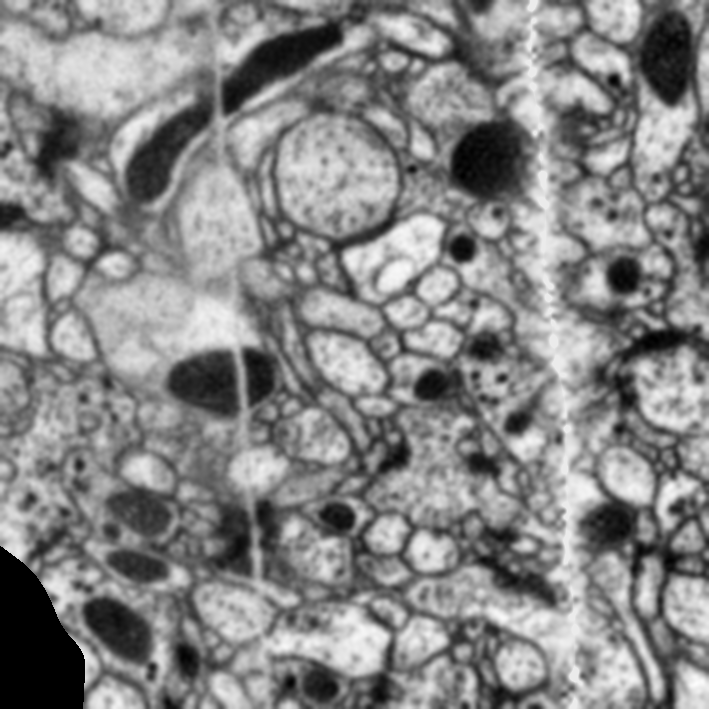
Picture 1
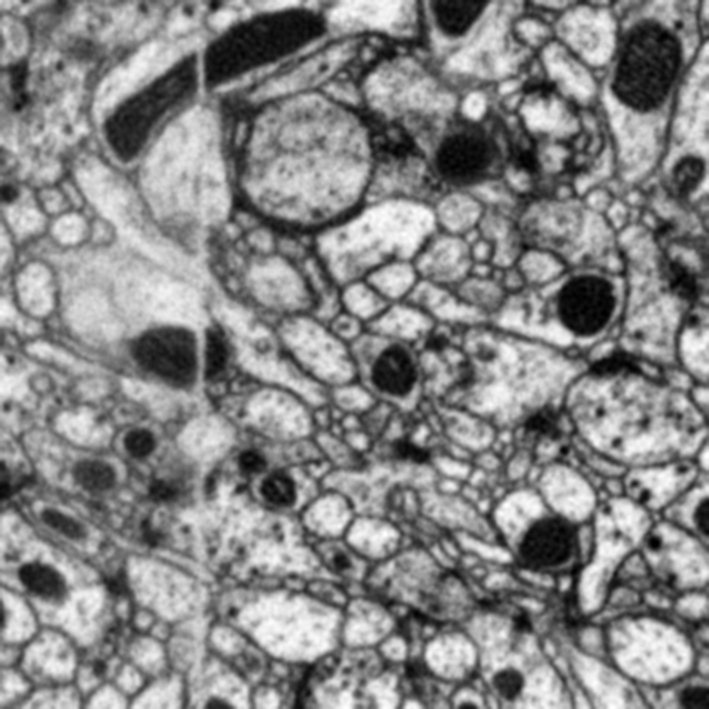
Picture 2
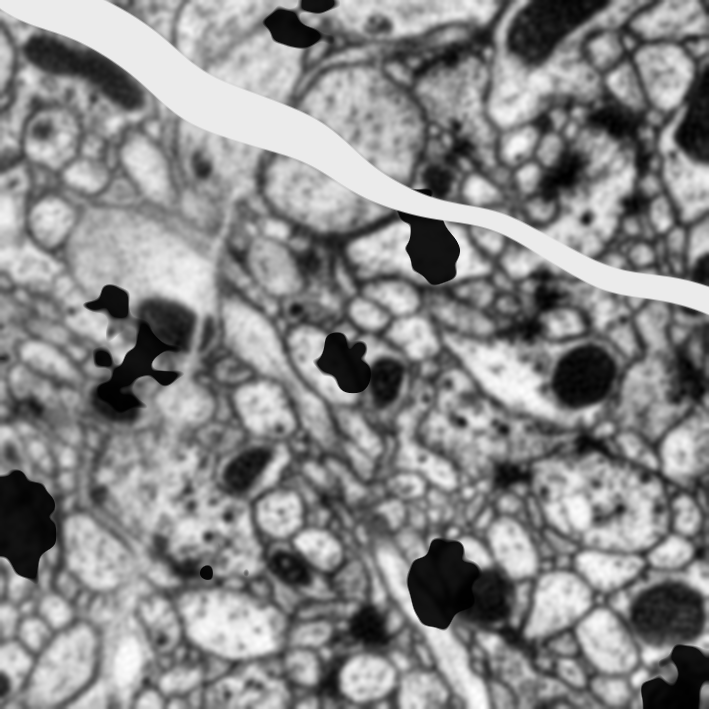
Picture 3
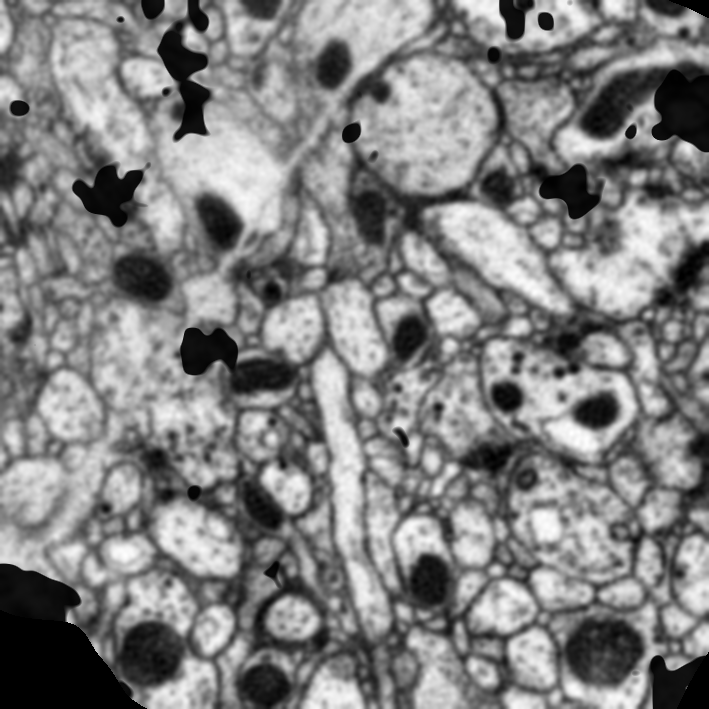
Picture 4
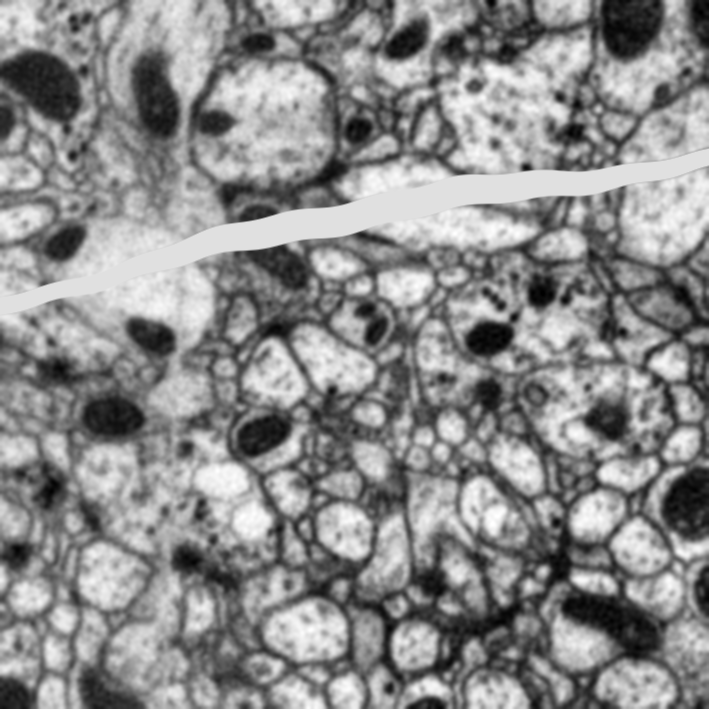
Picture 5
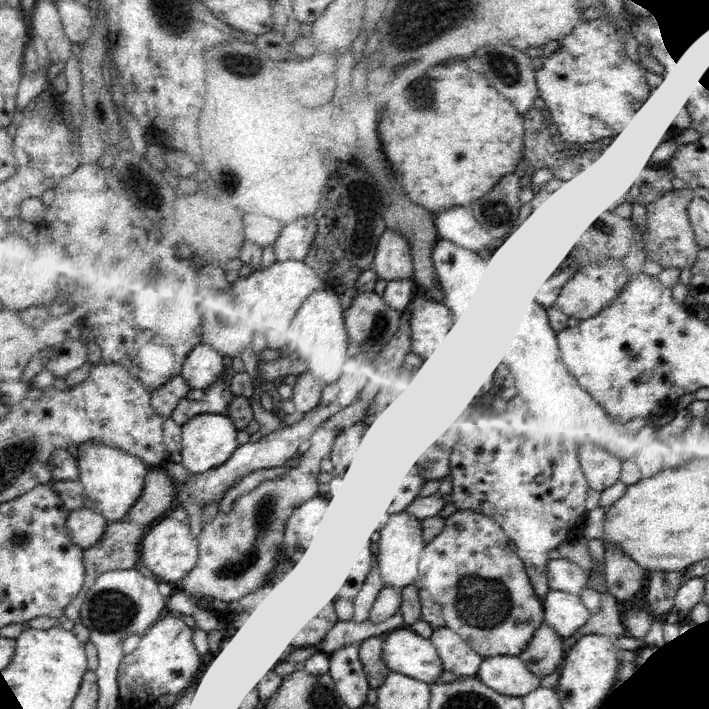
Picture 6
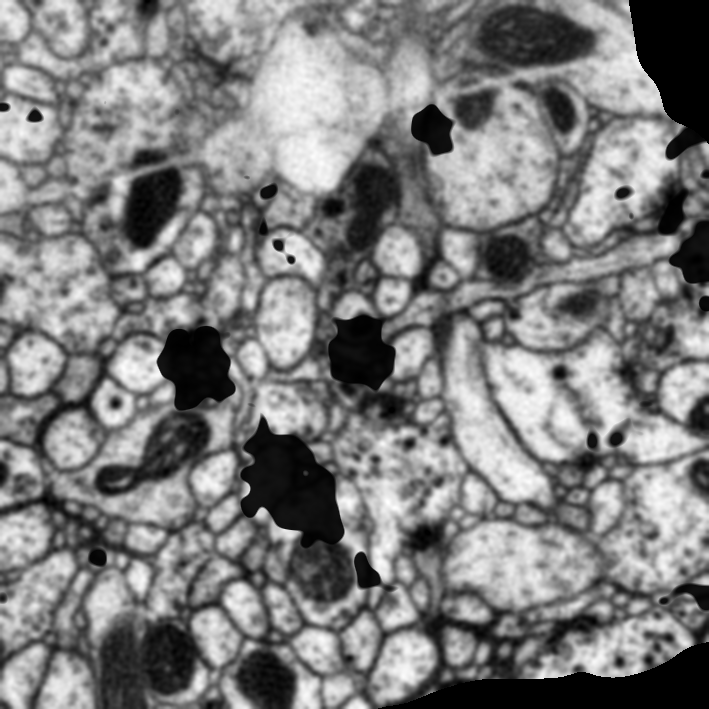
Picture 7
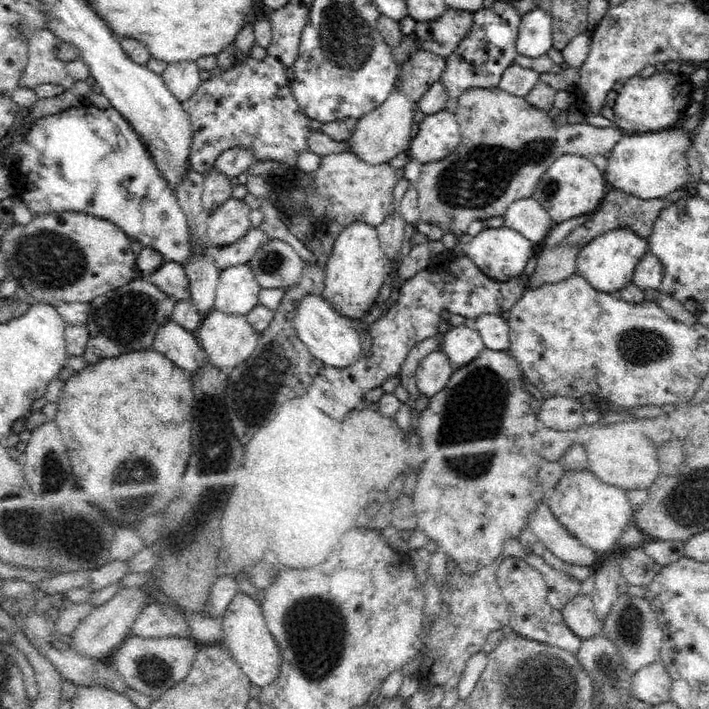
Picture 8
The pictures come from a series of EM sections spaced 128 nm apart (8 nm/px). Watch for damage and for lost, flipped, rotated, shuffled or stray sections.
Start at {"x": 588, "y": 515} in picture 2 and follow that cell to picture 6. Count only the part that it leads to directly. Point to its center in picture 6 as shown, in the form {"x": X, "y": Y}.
{"x": 402, "y": 547}

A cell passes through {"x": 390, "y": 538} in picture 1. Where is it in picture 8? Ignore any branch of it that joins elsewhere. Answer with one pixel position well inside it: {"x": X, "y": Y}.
{"x": 460, "y": 344}

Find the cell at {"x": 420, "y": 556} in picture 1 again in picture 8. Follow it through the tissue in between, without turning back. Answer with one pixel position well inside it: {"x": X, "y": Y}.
{"x": 501, "y": 251}

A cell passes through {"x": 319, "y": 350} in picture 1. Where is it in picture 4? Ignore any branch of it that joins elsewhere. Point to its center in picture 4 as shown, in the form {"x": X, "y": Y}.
{"x": 354, "y": 332}

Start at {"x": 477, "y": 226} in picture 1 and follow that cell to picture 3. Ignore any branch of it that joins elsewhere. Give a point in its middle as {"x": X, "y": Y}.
{"x": 490, "y": 237}

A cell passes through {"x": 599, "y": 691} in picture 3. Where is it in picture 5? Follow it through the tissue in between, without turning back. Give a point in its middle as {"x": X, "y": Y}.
{"x": 665, "y": 597}

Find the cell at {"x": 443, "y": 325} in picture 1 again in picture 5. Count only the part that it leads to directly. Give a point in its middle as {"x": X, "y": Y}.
{"x": 407, "y": 288}

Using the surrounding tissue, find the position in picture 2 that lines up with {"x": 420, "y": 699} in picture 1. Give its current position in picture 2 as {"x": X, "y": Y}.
{"x": 352, "y": 687}

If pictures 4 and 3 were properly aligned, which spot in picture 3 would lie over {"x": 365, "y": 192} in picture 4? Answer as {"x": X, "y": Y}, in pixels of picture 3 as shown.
{"x": 297, "y": 249}

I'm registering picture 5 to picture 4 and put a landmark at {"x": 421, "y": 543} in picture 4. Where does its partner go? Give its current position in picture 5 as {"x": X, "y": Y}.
{"x": 486, "y": 513}

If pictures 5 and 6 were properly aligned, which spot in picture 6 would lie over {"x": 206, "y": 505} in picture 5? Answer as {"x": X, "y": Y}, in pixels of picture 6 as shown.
{"x": 141, "y": 315}

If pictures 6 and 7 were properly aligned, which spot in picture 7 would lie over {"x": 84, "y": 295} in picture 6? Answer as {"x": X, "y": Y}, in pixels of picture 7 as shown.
{"x": 75, "y": 176}

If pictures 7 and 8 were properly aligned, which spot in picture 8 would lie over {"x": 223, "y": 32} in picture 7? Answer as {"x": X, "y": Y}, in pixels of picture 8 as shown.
{"x": 378, "y": 576}

